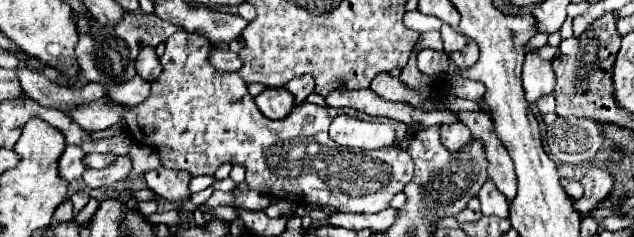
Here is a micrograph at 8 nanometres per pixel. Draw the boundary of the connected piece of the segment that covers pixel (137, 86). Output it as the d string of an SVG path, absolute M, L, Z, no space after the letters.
M135 75L133 79L127 79L125 83L113 85L109 89L109 97L117 103L133 105L133 101L145 101L149 95L149 89L151 89L151 85L145 79L141 79L139 75Z

